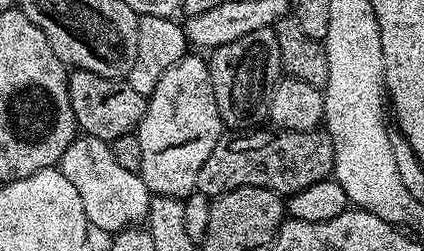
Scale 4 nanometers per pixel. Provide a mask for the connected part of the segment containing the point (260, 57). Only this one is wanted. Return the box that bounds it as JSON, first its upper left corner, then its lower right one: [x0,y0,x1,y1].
[209,28,284,131]

